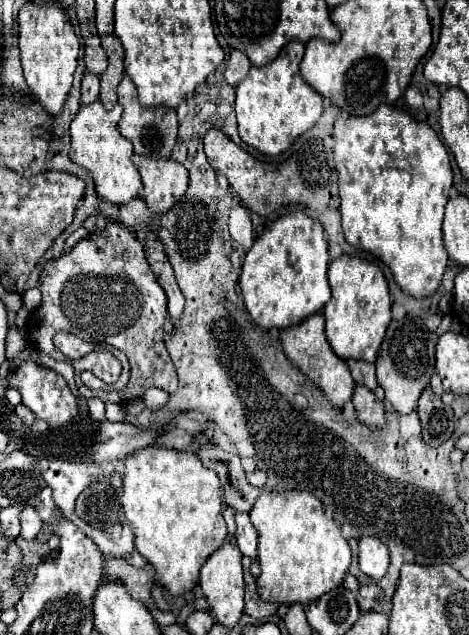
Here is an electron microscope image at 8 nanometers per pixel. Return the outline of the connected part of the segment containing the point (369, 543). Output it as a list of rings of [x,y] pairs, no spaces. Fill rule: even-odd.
[[[362,537],[358,541],[358,565],[360,565],[360,571],[372,579],[384,577],[390,565],[388,547],[380,539]]]

